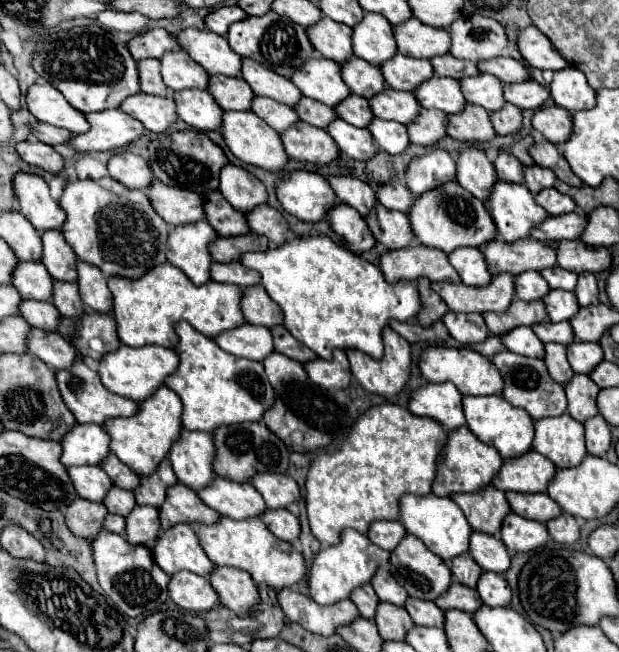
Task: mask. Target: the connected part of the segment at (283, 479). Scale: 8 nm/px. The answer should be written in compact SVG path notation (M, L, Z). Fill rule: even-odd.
M258 474L252 478L252 486L264 496L268 508L286 508L300 500L300 486L286 474Z

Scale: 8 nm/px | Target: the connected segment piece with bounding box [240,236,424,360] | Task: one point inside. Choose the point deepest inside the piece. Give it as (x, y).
(331, 298)

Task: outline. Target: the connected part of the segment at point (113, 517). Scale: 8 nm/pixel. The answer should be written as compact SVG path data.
M108 514L106 518L106 528L114 534L126 534L126 518L124 516L118 516L118 514Z

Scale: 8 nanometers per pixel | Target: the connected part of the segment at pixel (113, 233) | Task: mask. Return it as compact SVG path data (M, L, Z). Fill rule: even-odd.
M104 178L104 184L102 180L78 180L78 182L68 182L64 186L60 206L64 208L68 216L62 228L66 242L74 248L76 256L82 262L88 262L100 268L106 276L122 276L122 278L136 280L136 278L142 278L148 270L168 262L166 248L168 248L170 228L164 222L164 218L158 216L148 194L144 194L142 190L130 190L112 178Z

